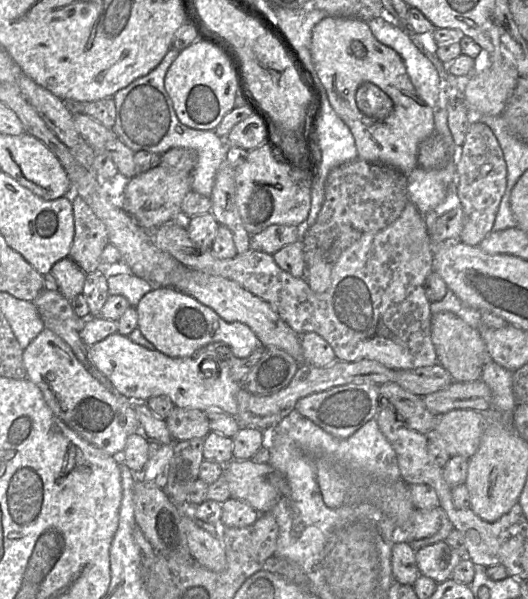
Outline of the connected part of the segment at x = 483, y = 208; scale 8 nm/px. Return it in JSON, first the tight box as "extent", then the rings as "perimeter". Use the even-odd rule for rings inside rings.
{"extent":[451,121,507,246],"perimeter":[[[476,121],[470,124],[462,146],[460,148],[454,146],[454,149],[451,149],[451,158],[456,164],[458,174],[457,195],[460,206],[464,211],[464,223],[459,241],[470,246],[478,246],[493,231],[496,213],[506,191],[507,166],[504,155],[491,129],[485,123]]]}

